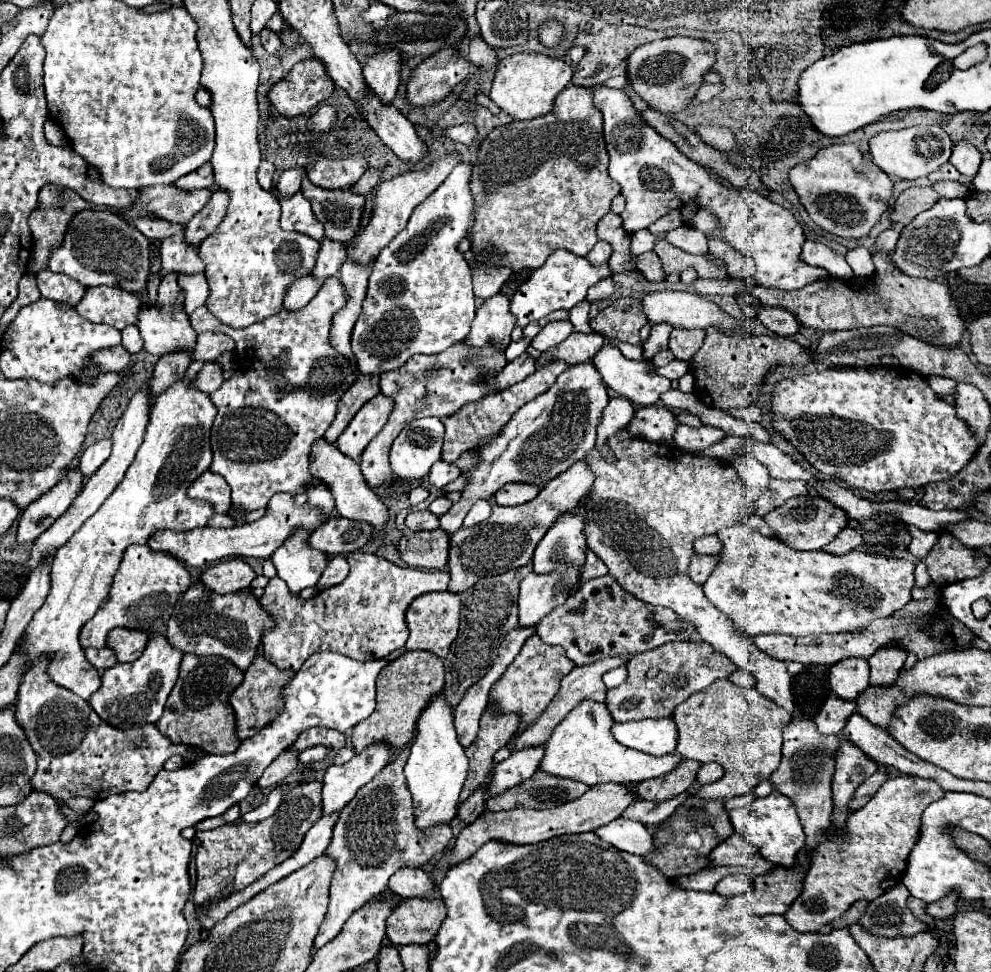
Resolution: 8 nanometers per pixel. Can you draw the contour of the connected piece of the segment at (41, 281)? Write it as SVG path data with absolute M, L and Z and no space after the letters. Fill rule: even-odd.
M42 269L34 277L38 279L38 289L40 289L42 297L52 299L52 301L70 303L72 307L82 299L82 295L86 291L78 281L70 279L68 275L58 275L50 269Z

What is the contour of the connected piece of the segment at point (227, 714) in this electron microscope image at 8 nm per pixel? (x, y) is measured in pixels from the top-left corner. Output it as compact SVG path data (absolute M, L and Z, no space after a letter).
M184 655L180 663L178 681L166 701L162 719L156 723L160 733L172 743L196 745L204 753L228 755L242 743L236 735L234 709L230 707L230 693L242 681L242 673L222 657Z

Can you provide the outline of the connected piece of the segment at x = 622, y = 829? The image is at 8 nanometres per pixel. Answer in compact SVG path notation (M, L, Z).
M618 817L612 823L598 827L598 831L594 833L608 841L610 845L614 845L616 849L632 855L648 855L650 851L656 851L656 843L650 829L636 821Z

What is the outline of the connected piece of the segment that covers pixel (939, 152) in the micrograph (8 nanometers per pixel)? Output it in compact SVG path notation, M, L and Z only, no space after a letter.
M916 125L900 131L882 131L870 139L872 161L890 177L896 179L918 179L936 171L950 159L952 141L948 133L938 125Z

